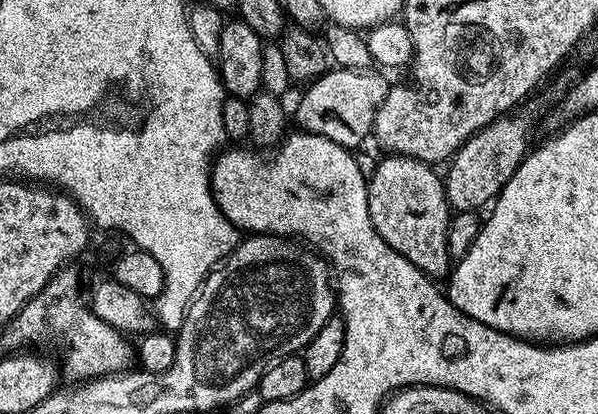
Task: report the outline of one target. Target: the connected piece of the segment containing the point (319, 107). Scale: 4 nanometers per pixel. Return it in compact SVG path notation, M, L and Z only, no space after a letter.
M337 67L314 79L304 88L305 96L297 103L297 124L303 131L313 135L327 137L335 145L357 149L373 133L375 113L383 105L391 83L381 76L377 69L358 69L355 67Z

